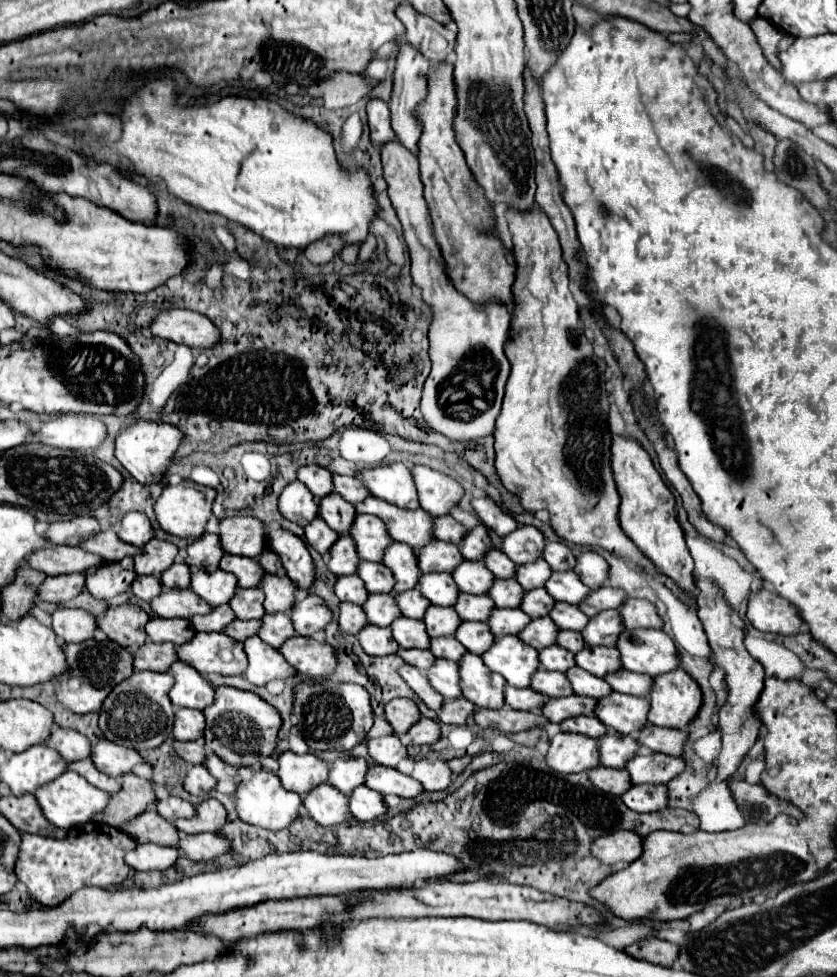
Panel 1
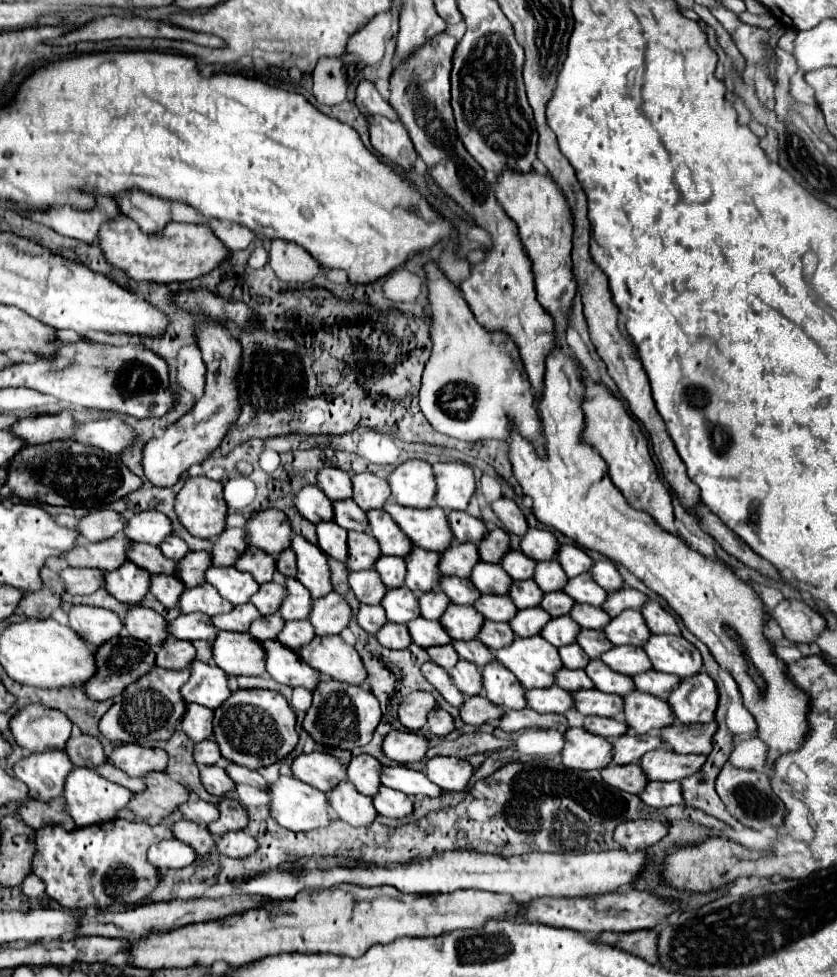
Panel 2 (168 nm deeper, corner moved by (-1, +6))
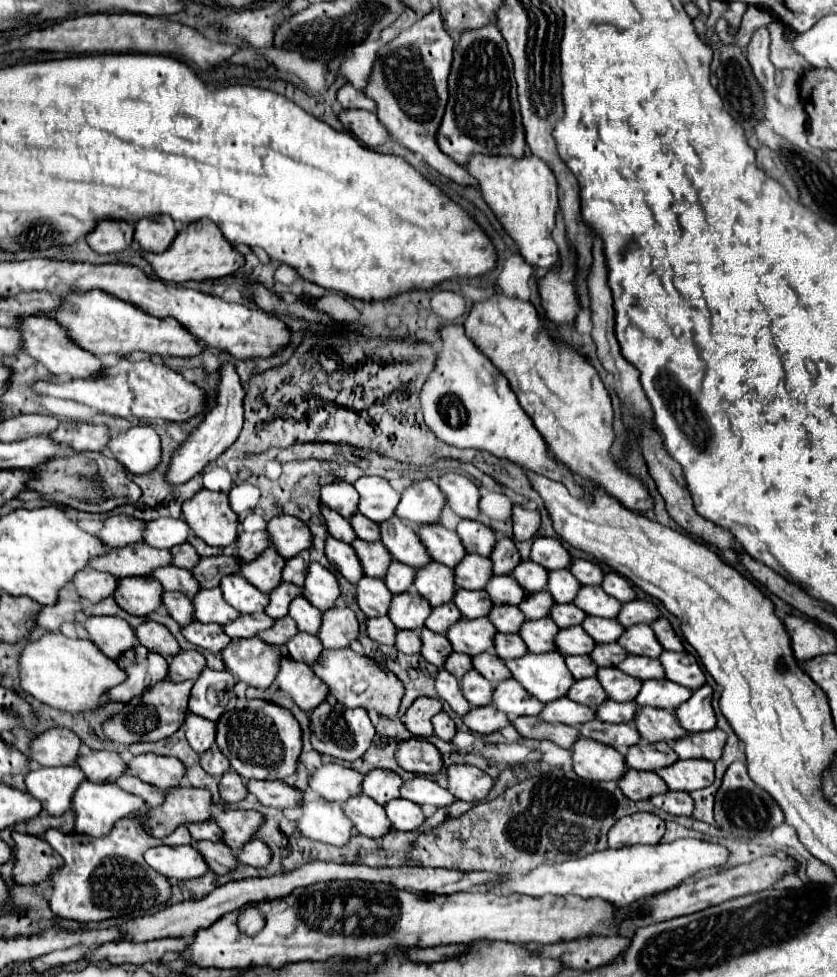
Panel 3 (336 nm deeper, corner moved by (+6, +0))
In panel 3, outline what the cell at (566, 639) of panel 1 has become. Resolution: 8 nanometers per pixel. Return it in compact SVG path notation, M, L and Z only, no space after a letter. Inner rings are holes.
M614 642L614 644L596 644L590 656L598 666L618 666L624 660L624 656L628 656L628 652Z

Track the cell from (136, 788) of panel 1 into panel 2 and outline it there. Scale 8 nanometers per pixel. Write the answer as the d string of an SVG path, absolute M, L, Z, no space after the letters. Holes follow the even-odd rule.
M151 772L143 780L145 790L133 794L127 806L117 812L117 818L125 818L129 822L147 822L155 826L189 798L187 788L171 780L165 772Z

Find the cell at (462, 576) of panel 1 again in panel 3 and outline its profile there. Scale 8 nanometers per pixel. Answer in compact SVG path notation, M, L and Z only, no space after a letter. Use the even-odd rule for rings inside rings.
M492 576L492 580L486 584L486 592L490 594L494 604L520 604L526 596L524 588L516 584L512 576Z

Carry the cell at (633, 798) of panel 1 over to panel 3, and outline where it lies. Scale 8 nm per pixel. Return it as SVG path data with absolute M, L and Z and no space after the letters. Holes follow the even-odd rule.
M666 792L666 794L660 794L660 796L652 796L650 802L668 812L668 814L674 814L674 816L692 816L692 810L694 810L694 800L690 798L688 792Z

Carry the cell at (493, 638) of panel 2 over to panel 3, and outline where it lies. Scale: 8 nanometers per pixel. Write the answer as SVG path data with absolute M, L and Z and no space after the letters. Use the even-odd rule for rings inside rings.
M496 634L494 648L502 660L514 660L528 652L528 646L518 634Z

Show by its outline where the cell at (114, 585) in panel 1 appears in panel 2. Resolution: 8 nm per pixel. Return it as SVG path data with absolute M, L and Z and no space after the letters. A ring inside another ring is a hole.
M127 560L117 570L105 574L105 590L119 602L137 604L147 594L147 578L149 578L147 570Z

